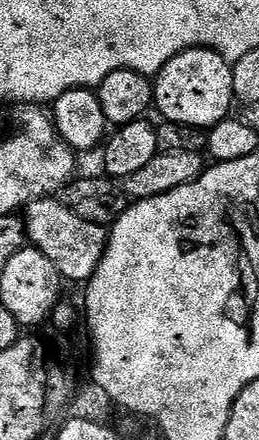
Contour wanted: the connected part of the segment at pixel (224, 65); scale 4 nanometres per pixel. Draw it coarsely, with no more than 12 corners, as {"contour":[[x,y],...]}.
{"contour":[[177,54],[153,80],[164,121],[209,130],[232,115],[232,65]]}

